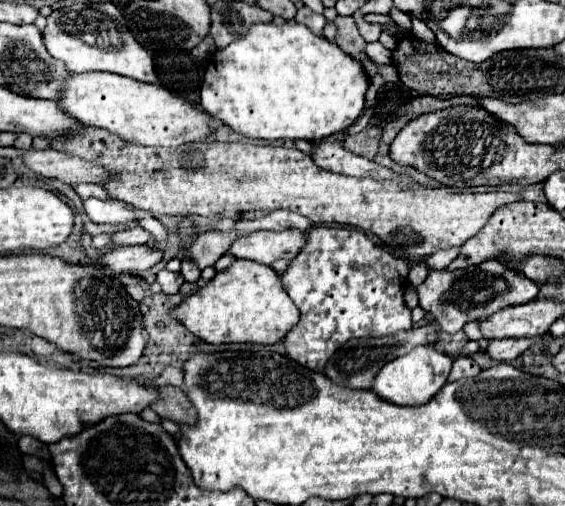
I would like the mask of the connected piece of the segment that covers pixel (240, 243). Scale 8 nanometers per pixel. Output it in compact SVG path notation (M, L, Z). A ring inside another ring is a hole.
M295 229L287 231L257 231L247 237L237 239L229 253L241 259L251 259L263 265L269 265L277 259L291 261L295 255L299 255L299 249L307 243L307 233L297 233Z

